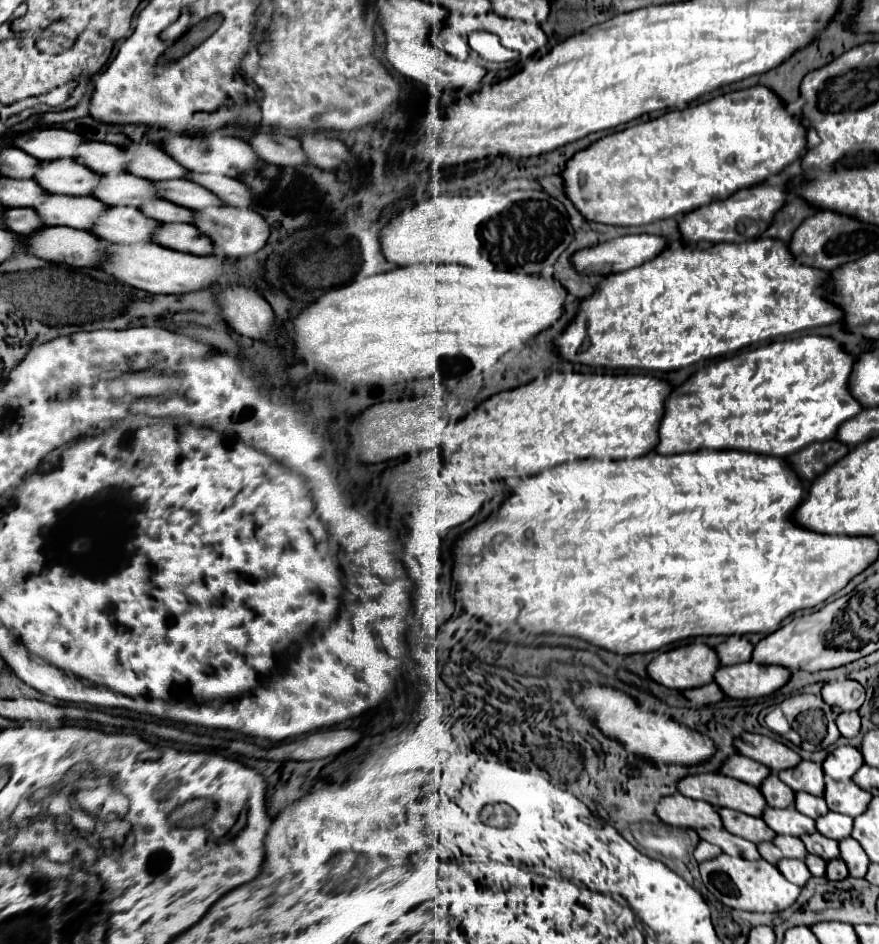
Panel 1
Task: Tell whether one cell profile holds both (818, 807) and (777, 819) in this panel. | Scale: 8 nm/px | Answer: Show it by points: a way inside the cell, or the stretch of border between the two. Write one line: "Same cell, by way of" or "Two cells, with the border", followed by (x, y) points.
Two cells, with the border (794, 807), (799, 812), (801, 812), (801, 814), (804, 814), (805, 816), (808, 816), (809, 818), (816, 820)

